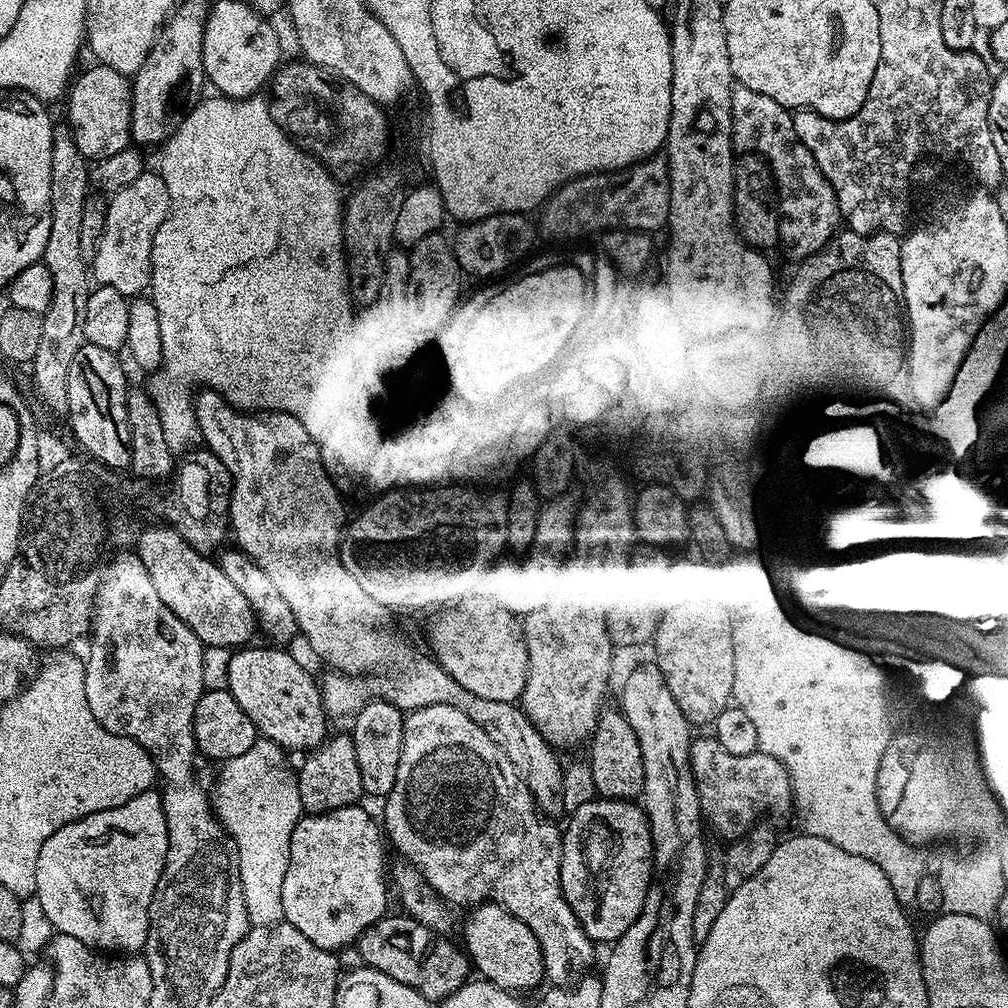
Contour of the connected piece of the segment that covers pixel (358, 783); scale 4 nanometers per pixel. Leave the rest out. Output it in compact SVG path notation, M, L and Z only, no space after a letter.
M347 733L327 737L318 747L311 749L296 770L296 785L304 812L309 815L333 812L335 809L353 807L364 796L357 755L351 735Z

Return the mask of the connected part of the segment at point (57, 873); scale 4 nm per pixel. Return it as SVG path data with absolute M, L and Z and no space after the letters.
M149 790L138 794L122 806L70 822L46 838L38 853L35 903L40 903L45 918L59 935L78 938L88 948L139 953L148 940L150 902L167 849L161 793Z

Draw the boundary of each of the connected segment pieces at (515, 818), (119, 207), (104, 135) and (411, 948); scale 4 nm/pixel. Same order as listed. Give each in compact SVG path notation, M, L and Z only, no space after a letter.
M435 704L434 706L426 706L425 708L411 709L404 718L402 746L400 747L400 757L398 758L396 781L390 790L390 794L383 801L383 804L384 820L382 819L382 828L390 844L390 839L392 839L393 846L405 856L403 859L423 876L428 887L442 901L452 906L455 906L454 904L475 906L489 900L493 904L501 904L507 912L514 914L514 918L526 922L530 934L534 934L534 938L538 938L538 946L542 950L542 958L544 959L544 974L549 985L571 985L591 969L588 967L592 964L593 941L588 939L588 935L584 933L580 924L576 921L576 916L570 910L570 906L566 902L560 889L561 833L558 831L558 828L556 832L554 825L547 824L546 821L539 820L536 817L536 811L538 810L532 798L523 787L517 786L510 779L509 773L502 763L501 756L494 746L494 742L487 737L487 734L483 732L482 726L478 726L477 722L472 722L470 718L466 718L465 714L462 714L461 711L454 709L449 704Z
M145 170L140 177L134 179L134 182L111 193L107 206L106 226L102 230L102 238L98 242L98 250L90 261L90 276L97 285L105 284L118 290L124 296L135 298L141 295L152 282L154 234L158 234L158 226L162 226L162 222L168 216L170 190L166 190L166 182L160 177L159 171Z
M97 63L80 77L71 81L66 92L68 117L66 123L72 132L74 146L82 150L85 160L97 162L108 159L129 147L132 138L132 80Z
M407 914L392 915L385 915L377 924L368 927L354 945L367 967L390 974L394 982L402 982L402 986L418 990L418 994L430 1002L444 1001L469 981L470 961L457 945L456 949L445 935L428 929Z

